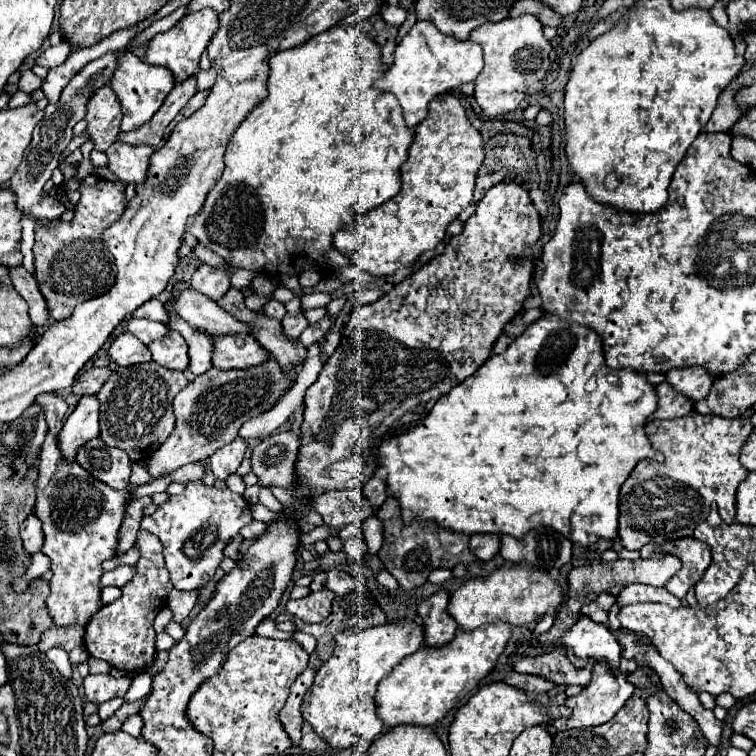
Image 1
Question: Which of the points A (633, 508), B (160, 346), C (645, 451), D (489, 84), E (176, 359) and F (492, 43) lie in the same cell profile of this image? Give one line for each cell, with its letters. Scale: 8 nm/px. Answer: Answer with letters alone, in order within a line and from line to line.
A
B E
C
D F

